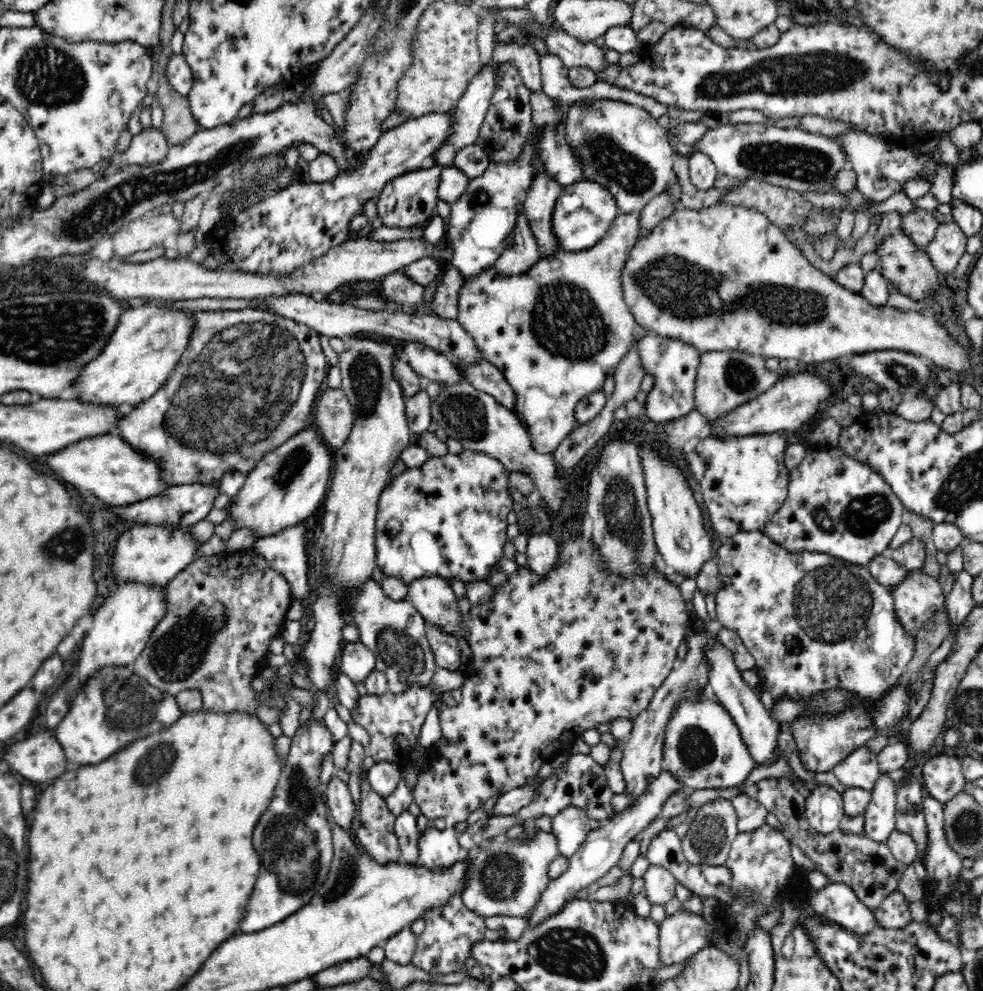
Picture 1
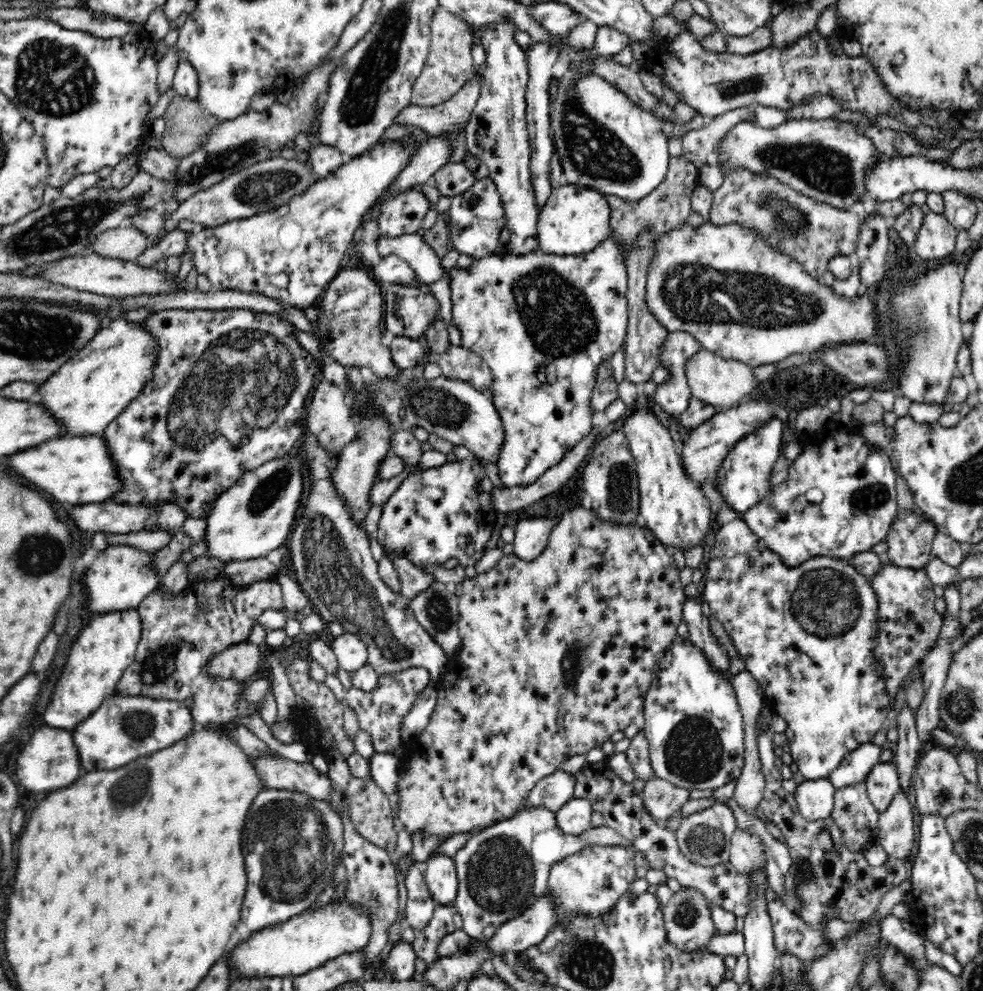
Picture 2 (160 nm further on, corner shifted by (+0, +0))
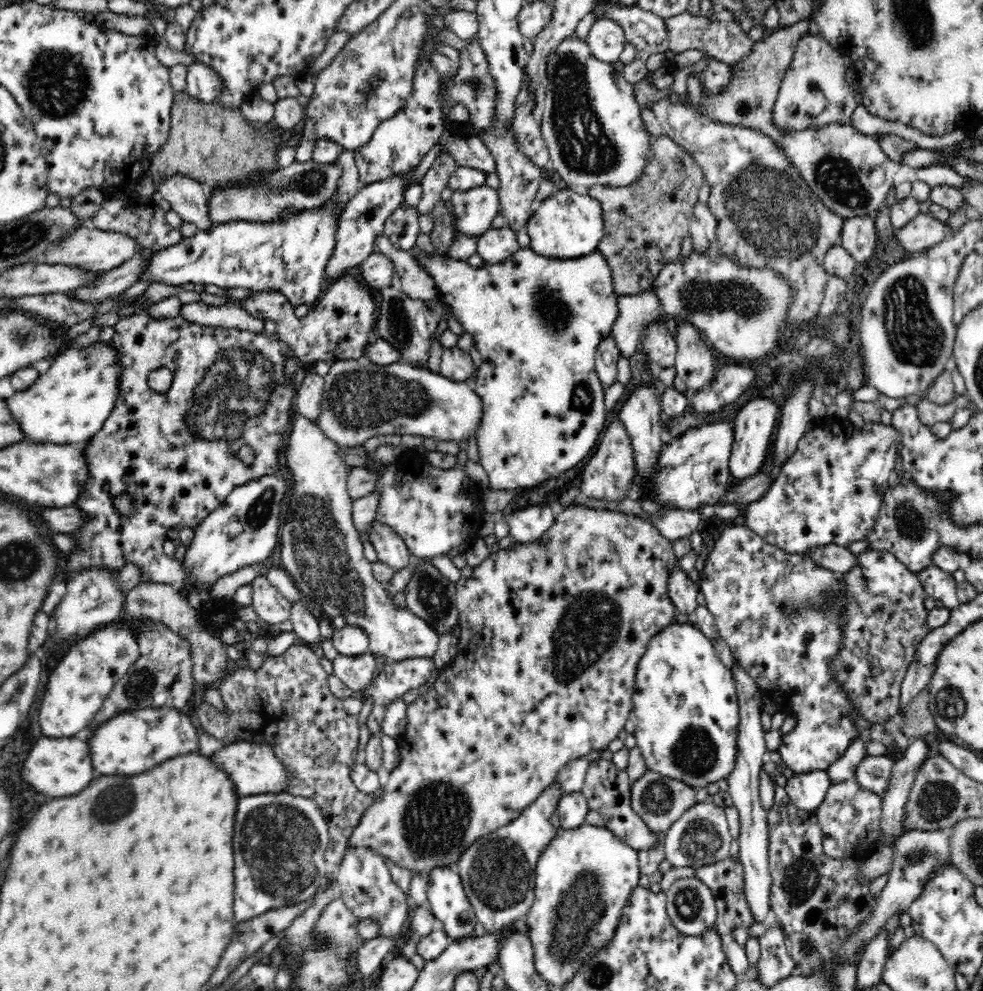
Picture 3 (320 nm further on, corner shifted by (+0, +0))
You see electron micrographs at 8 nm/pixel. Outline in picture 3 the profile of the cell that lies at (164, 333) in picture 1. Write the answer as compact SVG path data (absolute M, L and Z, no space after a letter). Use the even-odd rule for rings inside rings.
M97 343L88 348L79 350L66 348L60 352L46 373L40 374L36 382L26 390L16 390L7 398L2 398L6 403L12 419L20 425L20 431L30 443L52 443L56 445L83 445L86 444L101 428L112 408L114 400L118 396L118 351L112 349L112 345Z

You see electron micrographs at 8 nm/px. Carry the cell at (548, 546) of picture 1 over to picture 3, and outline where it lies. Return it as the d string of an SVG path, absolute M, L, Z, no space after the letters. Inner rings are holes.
M550 504L526 505L508 514L509 535L516 542L532 542L555 522Z

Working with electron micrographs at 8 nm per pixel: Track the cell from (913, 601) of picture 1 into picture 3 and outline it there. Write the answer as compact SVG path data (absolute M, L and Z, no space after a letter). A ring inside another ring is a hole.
M868 549L855 555L855 558L857 564L850 571L839 574L838 588L834 590L836 595L840 595L834 613L841 620L839 628L843 638L838 642L836 656L830 660L830 673L836 679L840 691L844 691L850 699L855 712L859 712L861 720L879 723L896 718L901 710L899 700L902 679L915 659L917 646L929 634L928 610L922 605L928 594L920 585L916 573L908 570L890 552Z

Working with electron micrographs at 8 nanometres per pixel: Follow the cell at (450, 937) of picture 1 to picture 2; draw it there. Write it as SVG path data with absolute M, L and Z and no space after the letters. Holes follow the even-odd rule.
M436 905L430 922L422 930L415 931L415 939L411 945L417 957L430 965L441 957L436 953L438 942L446 934L456 930L463 930L462 917L457 908Z

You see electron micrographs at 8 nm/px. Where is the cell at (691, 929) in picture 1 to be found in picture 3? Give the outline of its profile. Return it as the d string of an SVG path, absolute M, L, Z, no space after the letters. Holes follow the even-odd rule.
M698 877L680 878L666 894L666 909L681 934L698 936L715 924L718 912L712 891Z

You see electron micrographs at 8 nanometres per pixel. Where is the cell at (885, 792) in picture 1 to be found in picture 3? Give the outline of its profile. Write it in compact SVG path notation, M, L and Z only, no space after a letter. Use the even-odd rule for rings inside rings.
M866 754L860 759L861 762L856 768L854 779L866 790L871 790L882 797L882 794L886 792L885 788L895 763L886 755Z

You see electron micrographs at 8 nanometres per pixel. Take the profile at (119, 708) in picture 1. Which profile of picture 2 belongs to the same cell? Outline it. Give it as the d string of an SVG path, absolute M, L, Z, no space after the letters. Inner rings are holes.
M112 695L72 731L80 762L88 770L116 770L172 746L197 728L191 709L170 699Z

